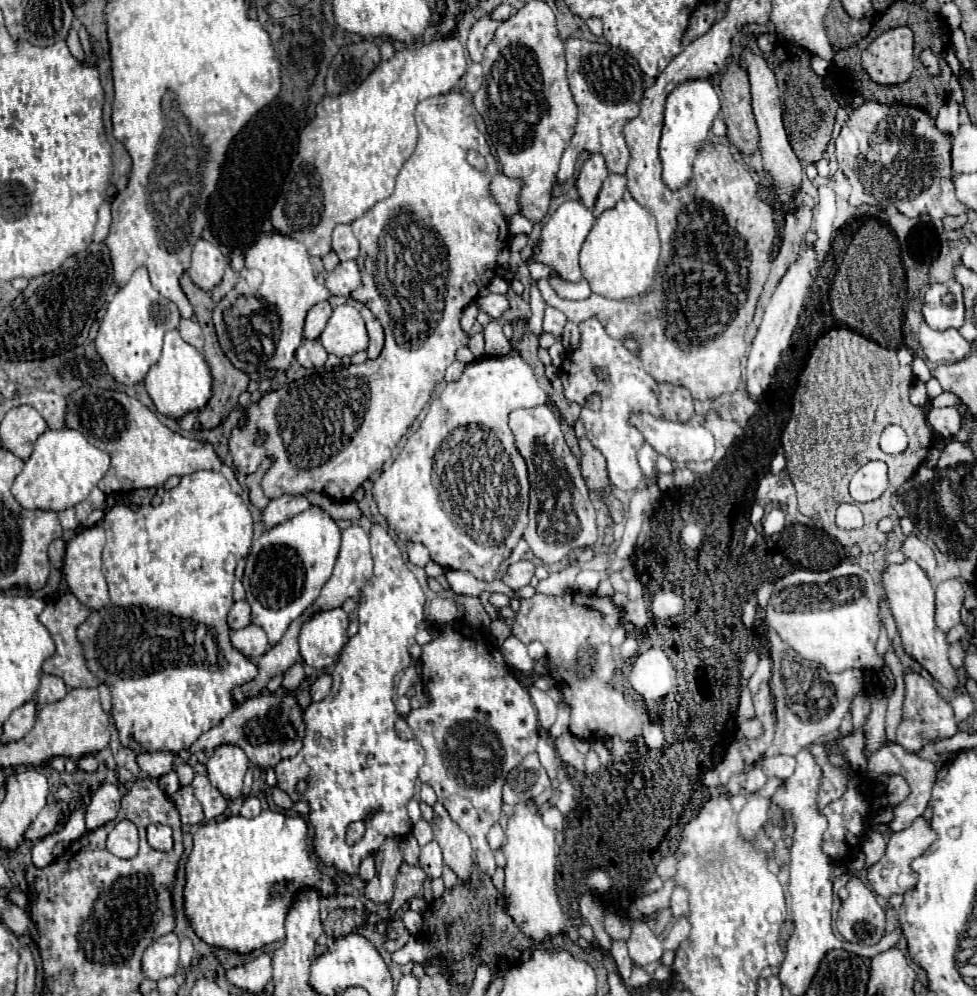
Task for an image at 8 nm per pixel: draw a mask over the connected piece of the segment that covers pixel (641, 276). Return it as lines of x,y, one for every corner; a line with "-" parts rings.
623,198
615,204
615,208
611,208
609,212
603,212
593,222
593,228
591,228
587,240
581,248
581,272
595,294
601,294
601,296
611,298
611,300
623,300
623,298
639,296
639,294
649,292
649,288
653,284
659,252
661,252
661,246
659,246
655,216
645,206
641,206
637,200

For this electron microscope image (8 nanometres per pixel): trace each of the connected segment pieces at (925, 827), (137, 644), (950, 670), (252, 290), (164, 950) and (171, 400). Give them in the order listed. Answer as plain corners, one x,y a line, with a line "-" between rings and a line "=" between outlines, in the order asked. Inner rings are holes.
917,818
909,828
901,830
901,832
893,832
889,836
887,852
883,854
883,858
877,864
867,868
867,880
873,886
873,890
883,898
891,898
893,894
905,894
909,888
913,888
913,884
917,884
917,874
911,868
911,862
917,856
925,854
935,838
937,838
937,834
929,828
929,822
923,818
=
193,472
181,478
179,486
173,490
167,490
163,496
163,504
159,506
141,506
141,508
129,508
123,504
113,506
105,518
103,518
103,528
107,532
107,544
103,548
103,572
107,578
107,586
109,586
109,596
111,596
111,604
105,606
101,612
93,612
83,624
81,628
77,628
77,638
81,640
89,670
103,682
109,686
111,690
111,702
113,702
113,720
117,726
117,732
121,736
121,742
125,746
143,750
143,752
153,752
153,750
169,750
169,752
179,752
179,750
189,750
189,746
207,730
211,730
213,726
217,726
229,712
233,712
235,708
241,706
241,702
235,700
233,690
255,680
259,670
257,666
251,662
251,658
247,658
243,652
239,652
231,640
229,640
229,624
227,624
227,614
233,608
233,582
235,582
235,566
241,558
247,558
249,550
251,550
251,542
253,542
253,516
247,508
247,504
243,502
243,498
239,494
235,494
229,486
229,482
225,480
223,474
219,472
=
905,560
903,564
887,564
881,574
881,584
885,590
887,604
897,622
897,630
901,634
905,652
913,660
917,660
939,684
943,684
949,690
957,688
957,674
947,658
949,644
945,640
945,634
937,630
935,620
933,620
935,618
935,590
929,578
925,576
925,572
913,560
=
277,230
263,232
255,240
255,244
245,252
245,268
239,272
239,280
233,292
225,294
221,302
215,306
213,324
219,336
219,344
227,354
227,358
231,360
231,364
247,374
255,374
255,372
263,374
265,370
271,370
271,368
283,370
291,364
295,350
303,342
303,322
307,312
315,304
327,300
329,296
331,292
323,284
317,284
307,248
301,242
=
171,932
157,938
143,954
143,974
149,980
173,976
179,968
179,938
=
169,330
165,334
165,344
163,344
163,354
155,366
145,376
145,386
147,392
155,404
155,408
171,418
179,418
191,410
201,410
209,396
211,396
211,374
209,366
203,360
203,354
195,350
191,344
187,344
179,330

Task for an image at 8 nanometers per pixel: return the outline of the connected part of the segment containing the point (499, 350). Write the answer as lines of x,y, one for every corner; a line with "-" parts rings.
491,320
485,328
485,354
489,356
501,356
501,354
509,354
511,344
503,334
503,326
497,320

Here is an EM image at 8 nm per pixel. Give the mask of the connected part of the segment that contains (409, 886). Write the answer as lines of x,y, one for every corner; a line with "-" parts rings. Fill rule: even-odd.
403,862
401,868
399,868
399,874
395,878
395,894
389,902
389,908
395,912
405,902
415,898
417,892
423,888
423,880
425,880
425,872
421,868
409,866
407,862

